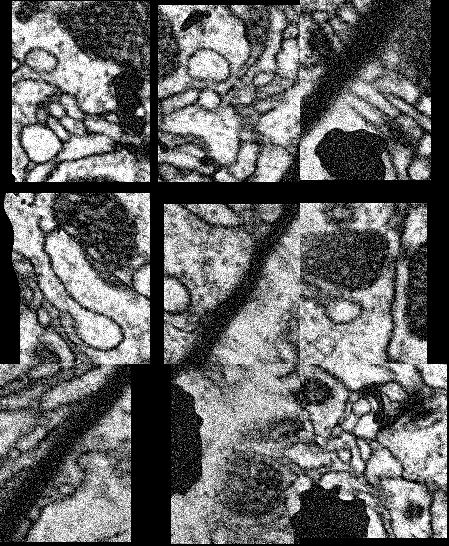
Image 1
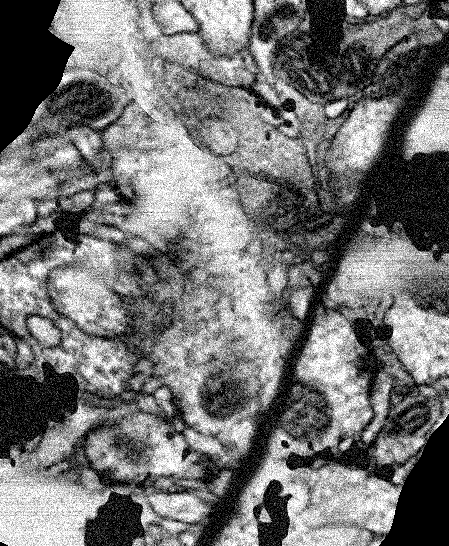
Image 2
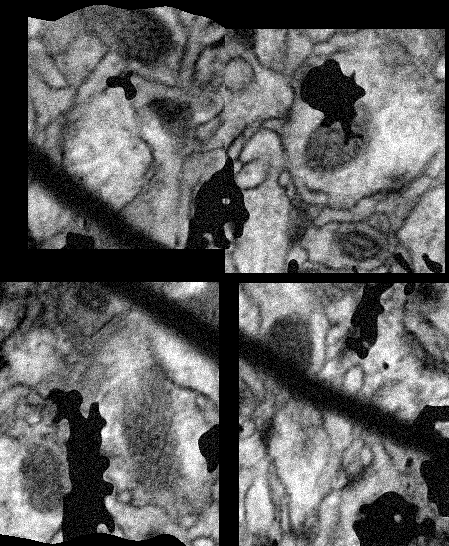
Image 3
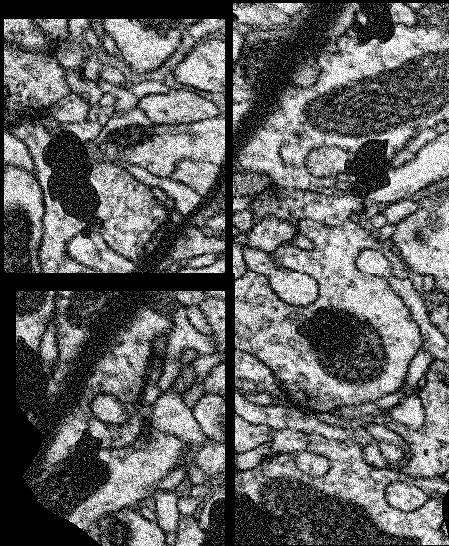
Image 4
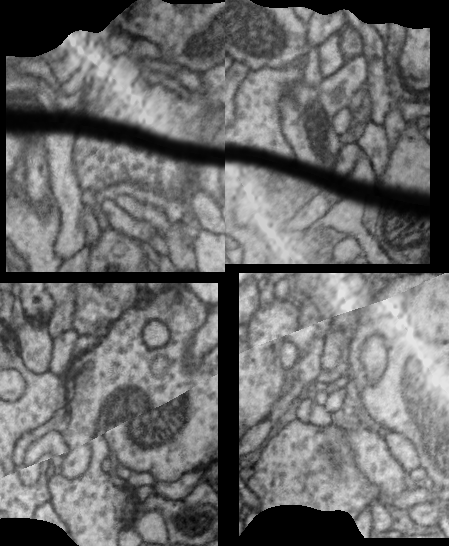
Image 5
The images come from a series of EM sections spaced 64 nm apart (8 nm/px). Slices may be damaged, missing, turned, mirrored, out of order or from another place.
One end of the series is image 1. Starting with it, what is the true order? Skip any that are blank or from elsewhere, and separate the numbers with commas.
1, 4, 5, 3, 2

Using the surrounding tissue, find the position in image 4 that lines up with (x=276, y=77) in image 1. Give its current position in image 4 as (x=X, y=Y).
(x=179, y=499)

